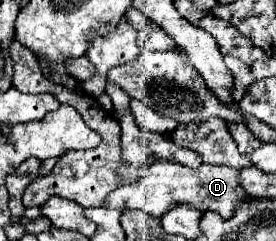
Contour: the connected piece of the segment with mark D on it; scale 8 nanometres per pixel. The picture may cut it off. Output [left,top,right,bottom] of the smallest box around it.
[106,161,248,219]

